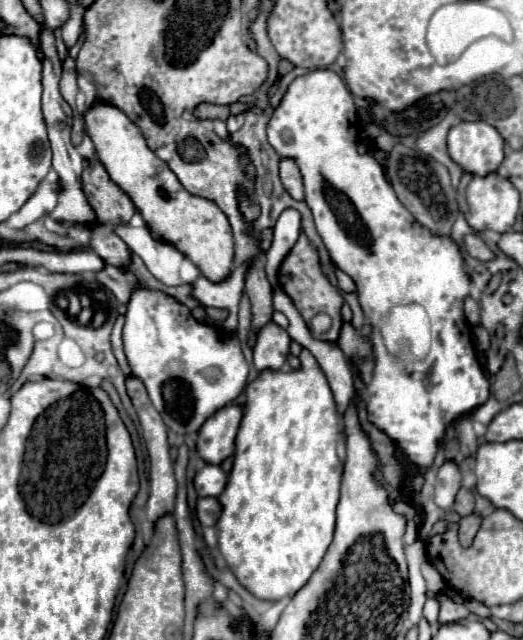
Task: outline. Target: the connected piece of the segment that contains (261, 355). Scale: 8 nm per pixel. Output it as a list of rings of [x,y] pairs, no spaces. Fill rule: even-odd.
[[[268,322],[260,334],[258,342],[254,346],[254,366],[258,372],[264,370],[282,370],[286,364],[286,358],[290,354],[290,336],[286,330],[276,326],[274,322]]]

